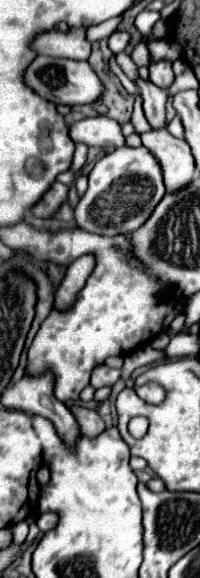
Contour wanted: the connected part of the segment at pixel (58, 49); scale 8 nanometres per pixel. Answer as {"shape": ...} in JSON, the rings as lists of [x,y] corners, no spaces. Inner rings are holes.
{"shape":[[[72,28],[68,34],[44,32],[34,40],[34,48],[38,54],[70,58],[70,60],[88,60],[90,58],[90,42],[84,36],[84,28]]]}

